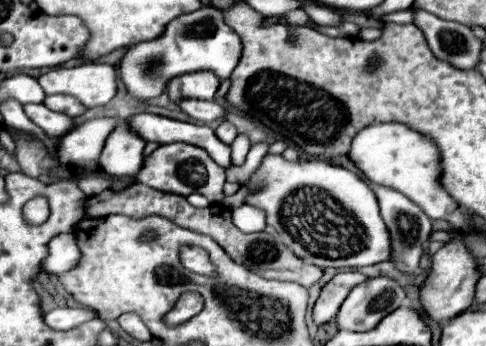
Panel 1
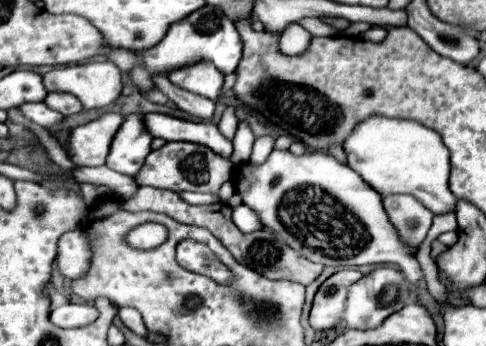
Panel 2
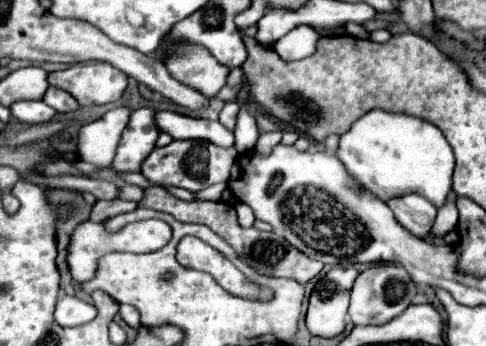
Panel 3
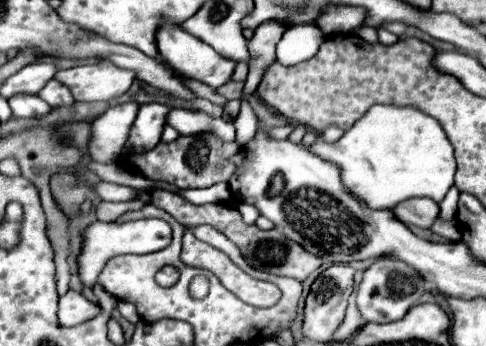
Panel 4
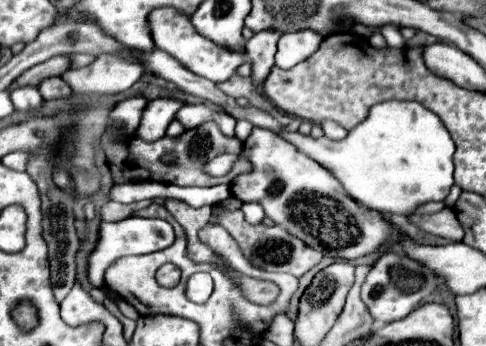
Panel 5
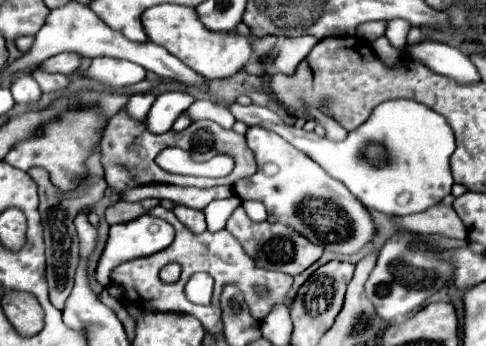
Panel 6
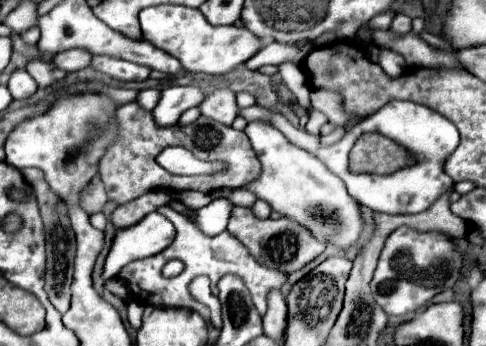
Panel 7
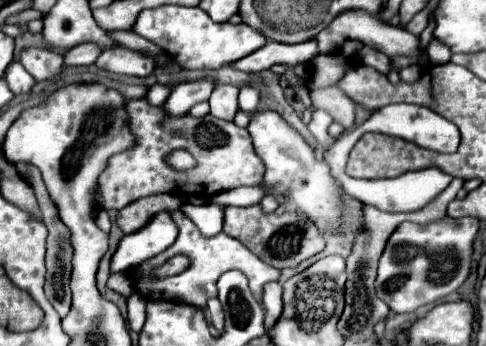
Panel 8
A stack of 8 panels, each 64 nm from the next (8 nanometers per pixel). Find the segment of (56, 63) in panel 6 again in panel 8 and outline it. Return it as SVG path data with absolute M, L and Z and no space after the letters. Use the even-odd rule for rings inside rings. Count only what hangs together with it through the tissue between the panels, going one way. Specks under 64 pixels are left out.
M80 44L66 50L62 56L64 56L66 66L90 66L96 62L100 52L102 50L96 44Z

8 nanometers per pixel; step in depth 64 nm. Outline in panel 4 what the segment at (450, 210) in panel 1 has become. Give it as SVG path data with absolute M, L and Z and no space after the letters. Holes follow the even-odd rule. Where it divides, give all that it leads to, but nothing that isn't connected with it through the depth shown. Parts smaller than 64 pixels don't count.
M376 104L348 132L344 132L344 136L338 142L326 144L322 138L318 138L310 150L322 156L324 160L332 160L334 164L338 164L344 186L352 194L356 194L360 200L364 200L370 208L376 208L376 210L394 208L398 202L412 196L426 196L426 198L432 198L434 202L442 202L442 198L454 184L454 170L456 170L454 148L448 142L442 126L432 116L416 108Z

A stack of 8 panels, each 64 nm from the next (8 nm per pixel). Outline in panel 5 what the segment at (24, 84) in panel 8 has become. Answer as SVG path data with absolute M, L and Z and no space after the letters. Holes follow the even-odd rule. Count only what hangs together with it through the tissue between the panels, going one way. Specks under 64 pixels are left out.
M24 86L24 88L18 88L10 94L12 98L12 104L18 112L30 112L30 110L38 110L44 100L38 92L38 88L32 88L32 86Z

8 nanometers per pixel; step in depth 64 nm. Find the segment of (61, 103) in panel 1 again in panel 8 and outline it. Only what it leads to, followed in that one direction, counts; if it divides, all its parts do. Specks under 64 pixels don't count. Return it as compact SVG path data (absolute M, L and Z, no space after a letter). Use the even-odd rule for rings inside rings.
M28 48L22 52L20 64L34 76L36 82L44 82L62 72L62 56L48 48Z

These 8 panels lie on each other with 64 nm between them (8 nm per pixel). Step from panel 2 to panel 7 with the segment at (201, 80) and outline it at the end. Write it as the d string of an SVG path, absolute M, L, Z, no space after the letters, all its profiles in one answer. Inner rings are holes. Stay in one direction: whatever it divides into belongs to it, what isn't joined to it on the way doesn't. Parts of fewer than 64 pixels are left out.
M160 4L144 8L140 12L140 26L144 40L178 58L188 72L204 72L212 76L228 74L250 60L262 48L260 40L250 30L236 26L212 26L206 22L198 8L188 6Z

